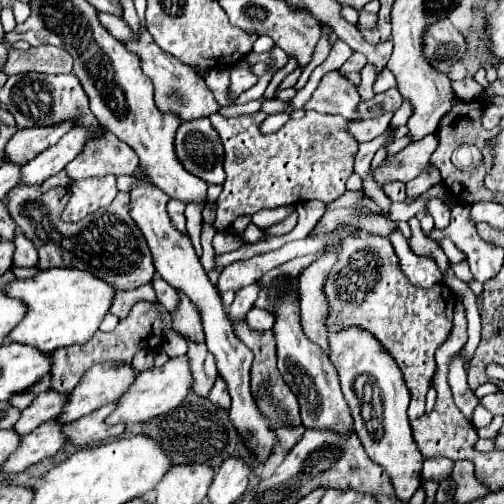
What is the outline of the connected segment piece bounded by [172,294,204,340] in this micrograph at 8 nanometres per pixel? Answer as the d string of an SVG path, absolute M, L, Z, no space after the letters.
M182 296L180 308L172 314L172 328L180 336L192 336L192 340L204 340L204 332L200 328L200 316L196 316L196 308L192 308L190 300Z

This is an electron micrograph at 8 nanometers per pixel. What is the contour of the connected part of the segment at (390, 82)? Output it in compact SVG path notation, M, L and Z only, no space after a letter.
M384 68L380 75L377 77L373 90L377 93L382 93L384 90L389 90L392 86L396 86L396 80L394 80L394 76L388 68Z

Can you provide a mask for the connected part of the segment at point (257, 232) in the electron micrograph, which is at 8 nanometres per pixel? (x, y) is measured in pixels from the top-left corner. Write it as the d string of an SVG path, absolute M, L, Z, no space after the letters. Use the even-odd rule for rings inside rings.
M248 224L248 228L242 232L242 236L244 236L244 240L248 240L248 242L252 242L252 244L262 242L262 240L268 238L268 234L264 234L264 230L258 228L256 224Z

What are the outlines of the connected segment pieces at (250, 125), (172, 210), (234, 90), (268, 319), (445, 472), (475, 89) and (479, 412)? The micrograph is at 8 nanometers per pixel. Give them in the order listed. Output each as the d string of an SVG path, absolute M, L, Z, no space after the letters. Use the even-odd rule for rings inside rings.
M308 110L302 120L288 120L278 132L262 134L258 130L260 114L254 116L238 116L238 118L224 118L220 114L208 116L214 130L218 132L222 146L224 146L224 172L226 182L222 188L222 194L218 196L218 212L214 228L220 230L224 224L234 222L242 214L256 214L262 208L276 208L284 204L298 204L306 200L306 188L308 186L308 200L328 200L338 198L346 190L346 180L354 172L354 156L358 152L358 142L348 132L348 120L334 114L320 114L314 110Z
M170 200L170 202L168 202L168 216L170 216L172 224L174 224L176 228L180 228L182 234L188 234L188 232L186 232L184 208L186 208L186 204L180 204L180 200Z
M245 60L236 64L231 68L230 73L230 88L228 90L228 96L230 96L230 102L234 102L238 95L244 90L247 90L256 84L256 75L252 73L251 66Z
M252 308L252 316L248 316L248 324L254 328L254 330L270 330L272 328L272 314L262 310L262 308Z
M434 458L434 460L424 460L424 468L422 468L422 480L434 480L434 482L442 482L446 478L450 478L454 470L454 462L448 458Z
M466 76L464 80L458 80L458 82L452 82L452 90L456 92L458 98L462 100L474 100L480 96L480 92L484 90L472 76Z
M480 404L480 406L476 408L476 412L474 412L474 426L476 426L476 428L486 428L490 422L492 422L492 414Z

